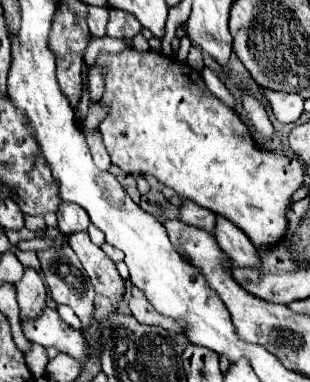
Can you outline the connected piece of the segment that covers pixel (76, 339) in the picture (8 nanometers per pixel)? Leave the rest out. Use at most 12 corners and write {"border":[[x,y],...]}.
{"border":[[56,310],[22,322],[30,342],[54,346],[82,366],[90,356],[82,332]]}

